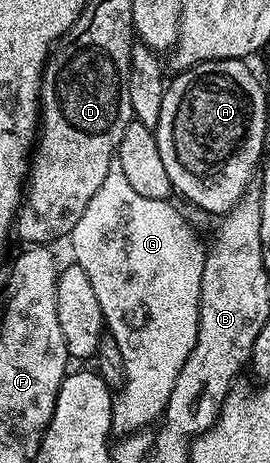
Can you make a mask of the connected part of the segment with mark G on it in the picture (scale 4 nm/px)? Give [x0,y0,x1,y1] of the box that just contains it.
[69,165,205,437]

